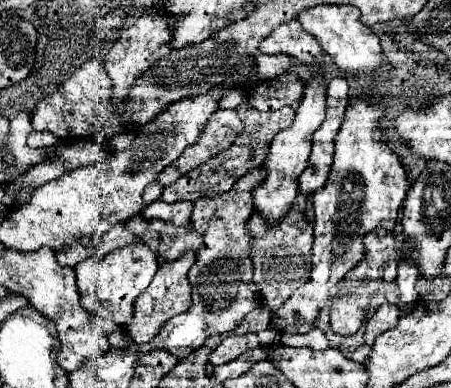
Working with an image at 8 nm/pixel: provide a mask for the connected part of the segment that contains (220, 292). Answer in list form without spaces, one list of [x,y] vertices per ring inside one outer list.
[[[261,167],[243,175],[233,189],[217,197],[201,197],[195,201],[191,221],[203,231],[203,245],[197,251],[197,261],[189,271],[189,283],[193,293],[191,307],[171,317],[157,337],[149,343],[153,349],[163,349],[179,359],[185,359],[191,351],[199,349],[207,337],[231,333],[245,315],[261,305],[261,295],[253,285],[253,263],[249,259],[249,233],[245,233],[245,221],[253,213],[251,189],[261,181]]]

